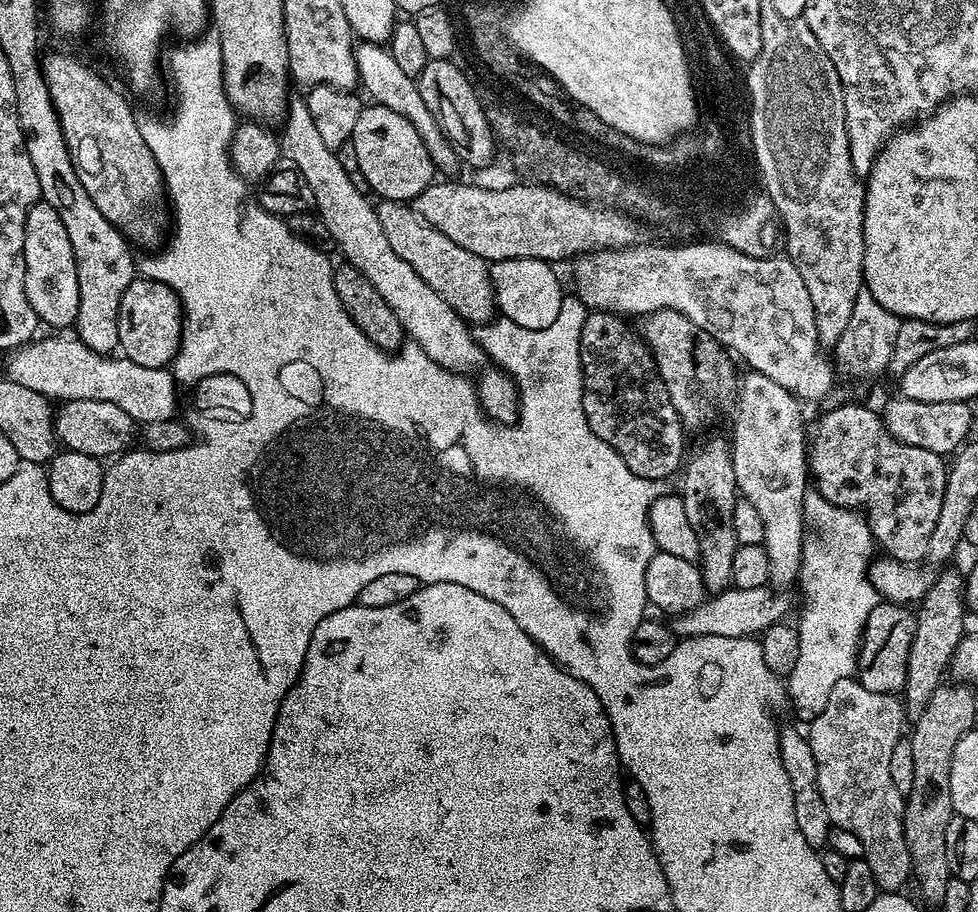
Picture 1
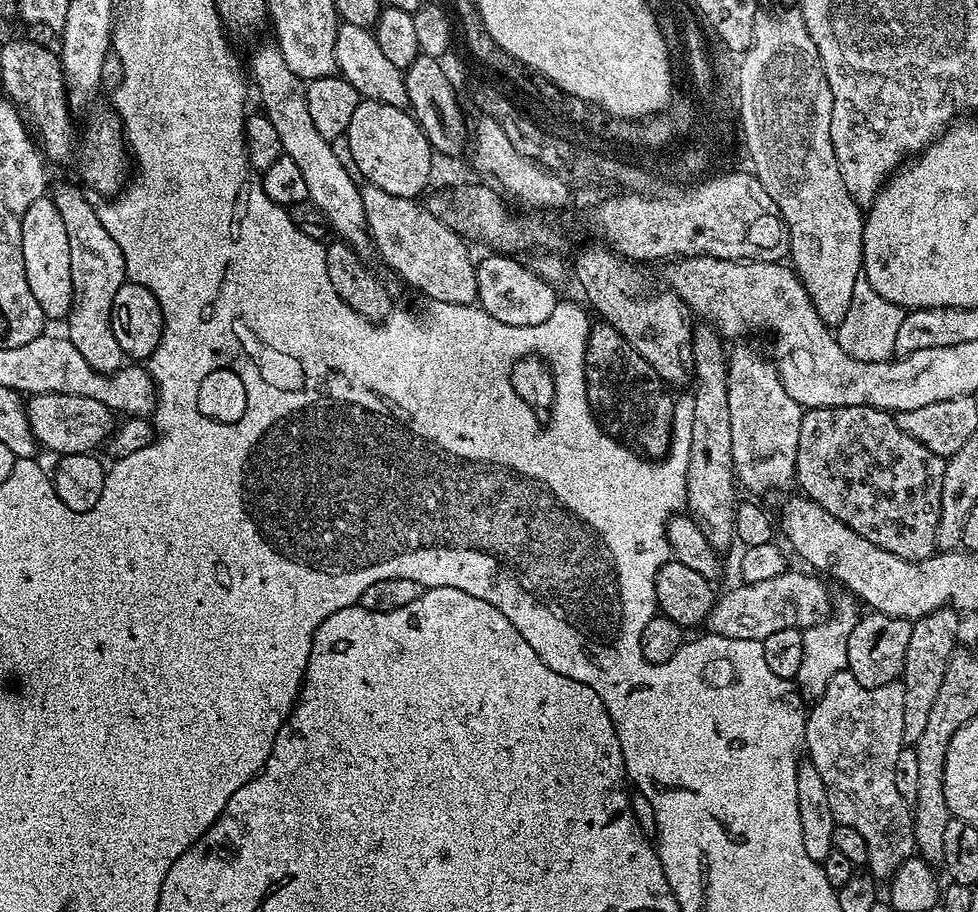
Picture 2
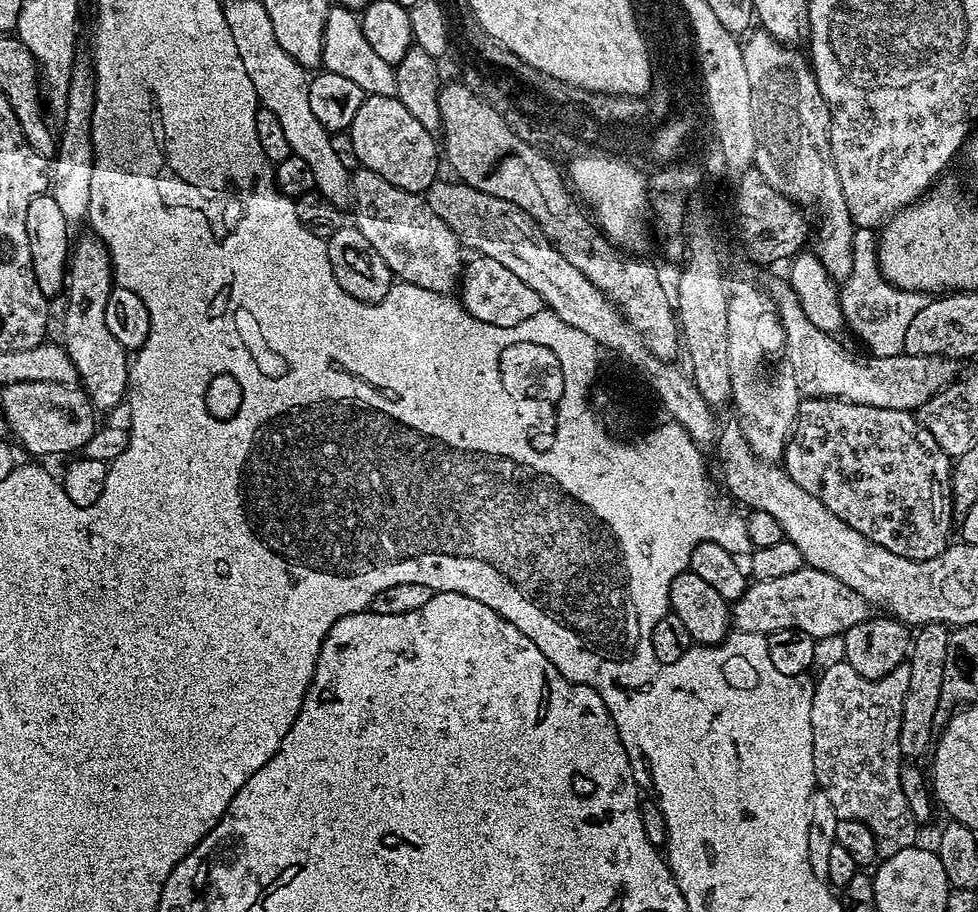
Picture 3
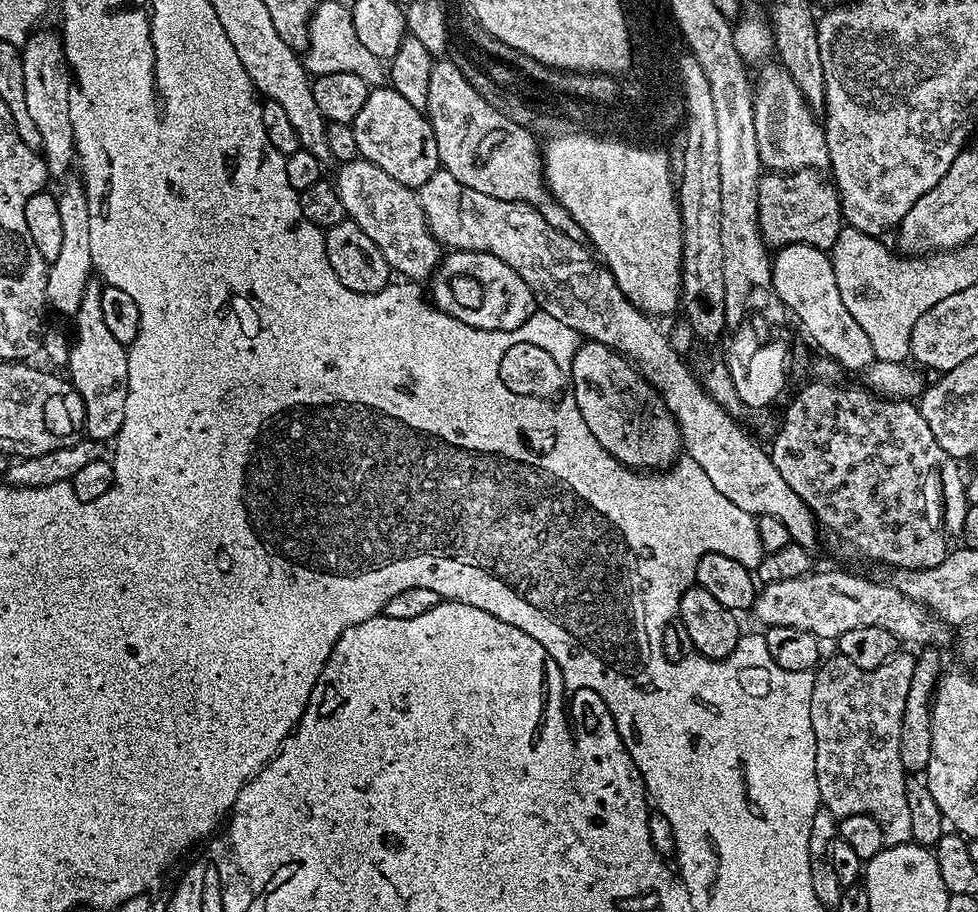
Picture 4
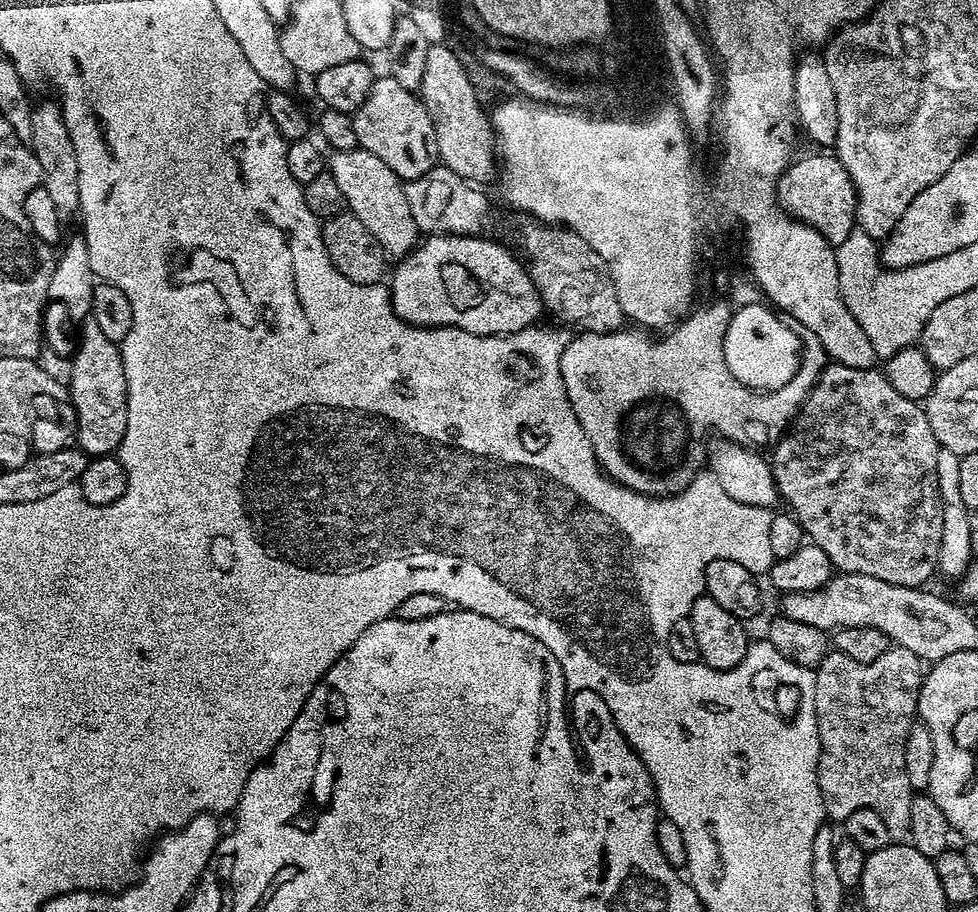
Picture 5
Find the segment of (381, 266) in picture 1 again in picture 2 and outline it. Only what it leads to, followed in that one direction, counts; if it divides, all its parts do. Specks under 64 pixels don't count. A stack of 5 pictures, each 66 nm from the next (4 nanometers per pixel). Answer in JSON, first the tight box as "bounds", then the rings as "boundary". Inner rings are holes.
{"bounds":[250,42,374,253],"boundary":[[[272,42],[262,45],[253,54],[250,76],[251,79],[252,76],[256,79],[256,88],[260,91],[261,102],[264,103],[263,111],[278,130],[284,155],[294,158],[294,162],[298,162],[298,170],[302,170],[310,204],[328,219],[329,226],[337,232],[335,235],[341,241],[356,252],[371,253],[374,243],[366,227],[366,210],[362,208],[361,185],[356,184],[357,177],[346,163],[345,157],[343,155],[340,157],[332,149],[335,148],[333,141],[322,138],[322,134],[318,134],[314,127],[310,109],[306,107],[305,81],[300,80],[298,74],[290,70],[290,66],[286,66],[286,58],[282,58],[279,48]]]}

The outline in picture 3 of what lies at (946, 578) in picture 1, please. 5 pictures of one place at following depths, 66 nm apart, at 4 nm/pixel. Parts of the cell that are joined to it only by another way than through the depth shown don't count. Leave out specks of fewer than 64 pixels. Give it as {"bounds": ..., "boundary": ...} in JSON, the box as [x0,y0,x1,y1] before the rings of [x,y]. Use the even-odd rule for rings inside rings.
{"bounds":[899,624,949,760],"boundary":[[[925,624],[913,637],[909,647],[910,679],[903,699],[902,718],[899,726],[899,752],[901,757],[916,760],[929,751],[934,740],[936,712],[942,690],[942,675],[946,666],[946,646],[949,629],[943,624]]]}

